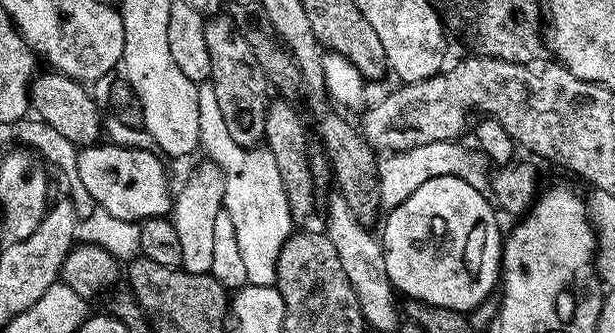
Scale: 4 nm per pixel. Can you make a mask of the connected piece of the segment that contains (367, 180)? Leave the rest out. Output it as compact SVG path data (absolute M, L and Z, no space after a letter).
M327 110L315 122L313 134L319 137L318 145L327 155L331 165L333 186L337 193L344 198L353 216L361 225L374 227L375 217L381 214L383 201L381 200L381 188L379 187L379 164L376 151L364 140L362 133L355 130L339 114Z

